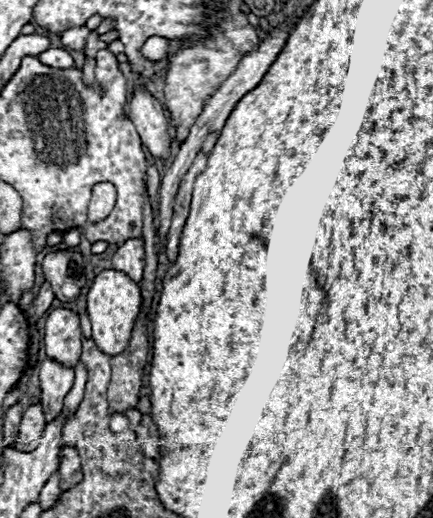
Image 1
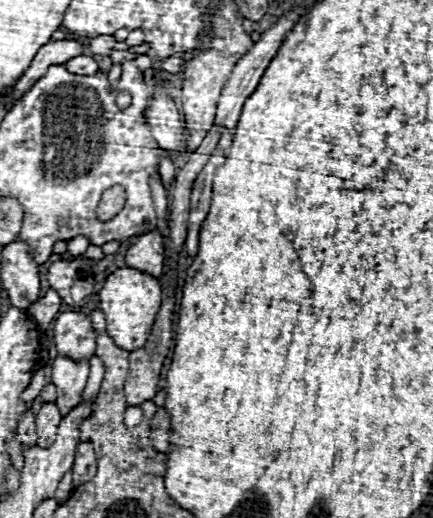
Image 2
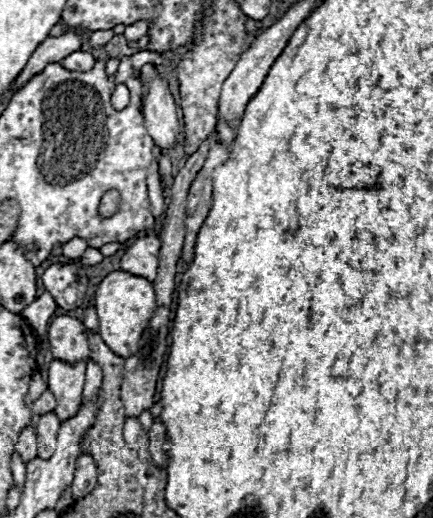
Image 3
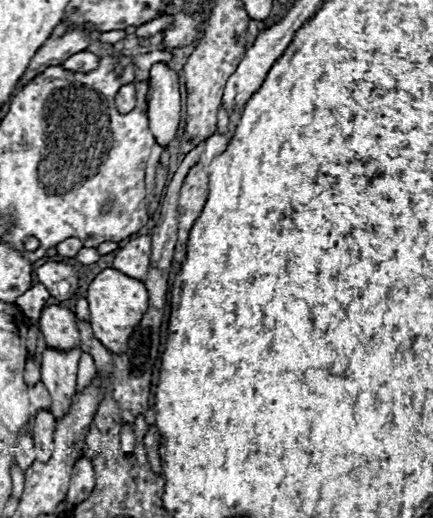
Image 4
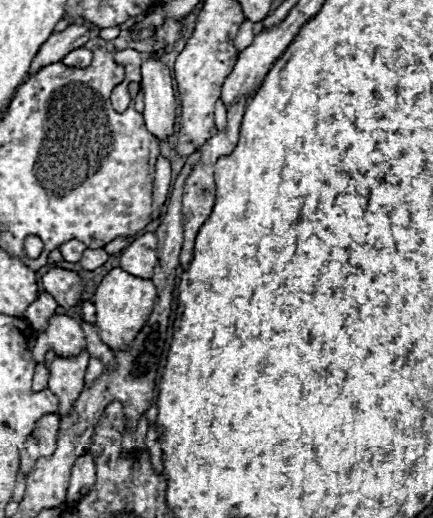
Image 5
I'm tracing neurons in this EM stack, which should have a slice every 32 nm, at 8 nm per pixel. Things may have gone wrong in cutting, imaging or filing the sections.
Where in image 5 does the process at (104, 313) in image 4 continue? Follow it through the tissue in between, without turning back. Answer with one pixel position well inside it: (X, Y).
(123, 302)

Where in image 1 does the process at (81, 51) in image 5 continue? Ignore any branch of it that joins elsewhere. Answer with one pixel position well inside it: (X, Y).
(57, 58)

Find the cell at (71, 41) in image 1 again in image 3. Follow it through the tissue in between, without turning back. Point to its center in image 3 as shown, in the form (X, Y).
(99, 38)

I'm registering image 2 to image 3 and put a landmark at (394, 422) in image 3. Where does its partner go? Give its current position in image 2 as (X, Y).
(390, 420)

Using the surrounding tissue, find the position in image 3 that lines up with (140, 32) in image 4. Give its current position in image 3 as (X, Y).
(130, 31)

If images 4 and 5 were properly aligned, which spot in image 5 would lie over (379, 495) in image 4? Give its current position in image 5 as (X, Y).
(383, 485)

